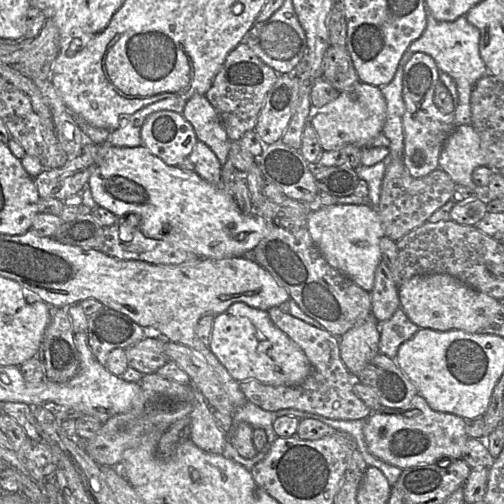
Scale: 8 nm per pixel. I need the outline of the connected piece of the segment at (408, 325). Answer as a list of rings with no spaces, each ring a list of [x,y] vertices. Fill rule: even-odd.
[[[401,307],[389,320],[378,322],[378,328],[380,333],[379,351],[393,359],[395,359],[400,345],[411,339],[420,329],[410,321]]]

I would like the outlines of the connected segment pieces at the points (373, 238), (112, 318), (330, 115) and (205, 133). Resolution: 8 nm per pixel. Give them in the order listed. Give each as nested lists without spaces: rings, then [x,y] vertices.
[[[334,204],[310,212],[307,216],[307,224],[314,245],[328,264],[370,293],[374,287],[375,270],[382,262],[380,240],[384,237],[384,231],[377,210],[365,205]]]
[[[105,306],[88,315],[87,322],[88,344],[104,367],[112,350],[126,349],[149,335],[147,329],[127,315]]]
[[[358,81],[339,92],[335,100],[317,110],[318,113],[310,119],[310,122],[321,148],[324,151],[331,151],[346,144],[354,144],[361,148],[369,145],[383,130],[387,107],[379,87]]]
[[[195,95],[188,99],[181,114],[193,126],[198,141],[210,147],[223,167],[229,157],[231,141],[206,96]]]

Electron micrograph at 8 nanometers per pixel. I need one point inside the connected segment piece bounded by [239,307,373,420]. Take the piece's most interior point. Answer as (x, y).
(328, 391)

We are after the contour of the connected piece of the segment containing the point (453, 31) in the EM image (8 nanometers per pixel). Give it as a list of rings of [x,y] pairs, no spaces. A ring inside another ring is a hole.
[[[427,10],[427,24],[422,35],[408,47],[411,54],[423,52],[429,54],[440,72],[448,74],[456,83],[458,102],[454,111],[456,125],[471,123],[470,96],[475,83],[488,74],[488,69],[479,52],[480,31],[468,22],[466,16],[454,21],[438,21]]]

